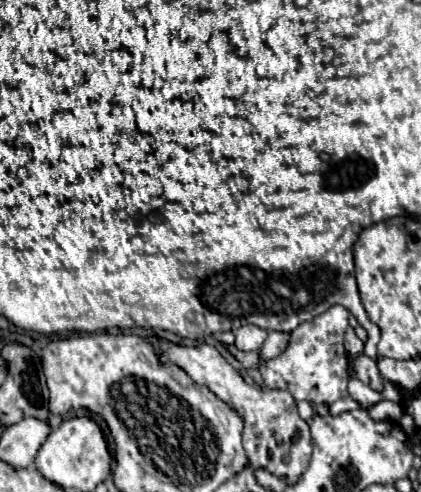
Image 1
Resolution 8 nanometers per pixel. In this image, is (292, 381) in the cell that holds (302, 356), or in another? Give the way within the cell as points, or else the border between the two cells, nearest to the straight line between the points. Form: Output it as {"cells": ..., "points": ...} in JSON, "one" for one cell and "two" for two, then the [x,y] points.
{"cells":"one","points":[[301,370]]}

